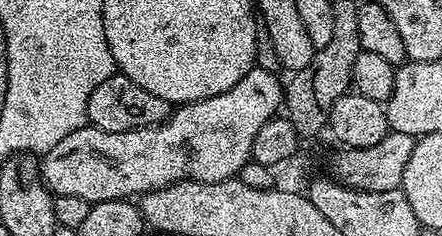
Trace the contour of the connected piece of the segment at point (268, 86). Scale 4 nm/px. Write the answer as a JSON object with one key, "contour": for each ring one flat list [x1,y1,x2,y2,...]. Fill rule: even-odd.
{"contour":[[253,68,238,80,238,84,234,84,234,88,201,102,177,105,169,113,167,122,159,122,156,126,143,126,130,132,106,132,86,124,78,128,78,132,70,132,66,140,54,144,54,148,42,155,38,162,40,181,53,196,82,196,82,200,89,204,143,196,149,190,161,190,175,182,227,182,235,179,240,169,250,161,254,136,258,136,258,128,262,128,266,120,277,117,284,92,282,82,280,86,270,71]]}

